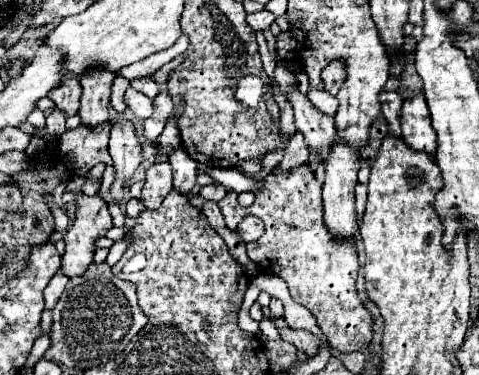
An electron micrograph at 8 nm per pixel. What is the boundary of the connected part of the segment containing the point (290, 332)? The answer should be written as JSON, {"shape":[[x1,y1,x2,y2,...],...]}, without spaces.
{"shape":[[270,317,270,321,276,325,276,329,278,329,278,333,280,333,280,337,284,341,290,341,296,349,300,349,300,351,304,351,308,355,314,355,316,353,318,339,312,333,302,331,302,329,288,327,288,323,284,321,284,317]]}

